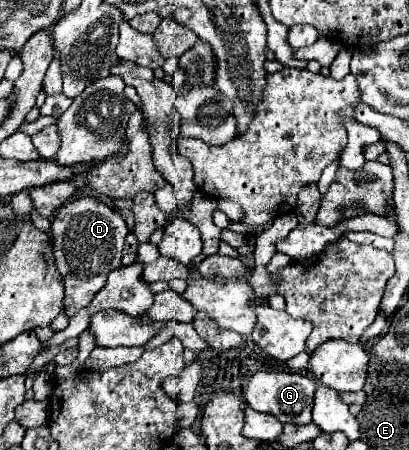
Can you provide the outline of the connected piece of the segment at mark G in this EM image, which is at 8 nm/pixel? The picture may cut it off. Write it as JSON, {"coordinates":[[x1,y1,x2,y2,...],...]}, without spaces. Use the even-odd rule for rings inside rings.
{"coordinates":[[260,371,250,377,246,387,246,403,260,411,270,413,280,423,292,425,308,425,312,423,312,399,316,393,316,381,312,377,304,377,298,373,284,373,284,371]]}

